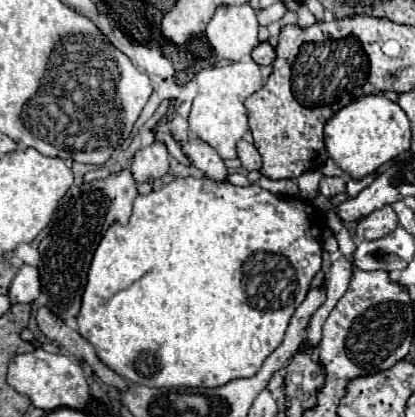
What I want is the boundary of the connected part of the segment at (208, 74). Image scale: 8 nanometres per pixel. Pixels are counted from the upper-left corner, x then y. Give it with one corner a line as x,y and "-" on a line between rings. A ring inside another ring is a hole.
217,54
215,56
220,60
215,62
215,68
205,68
195,76
199,84
199,96
193,100
193,106
191,106
189,130
199,140
213,146
221,158
237,158
235,144
249,130
247,110
243,102
263,86
261,72
259,72
259,66
253,62
251,54
241,60
225,60

